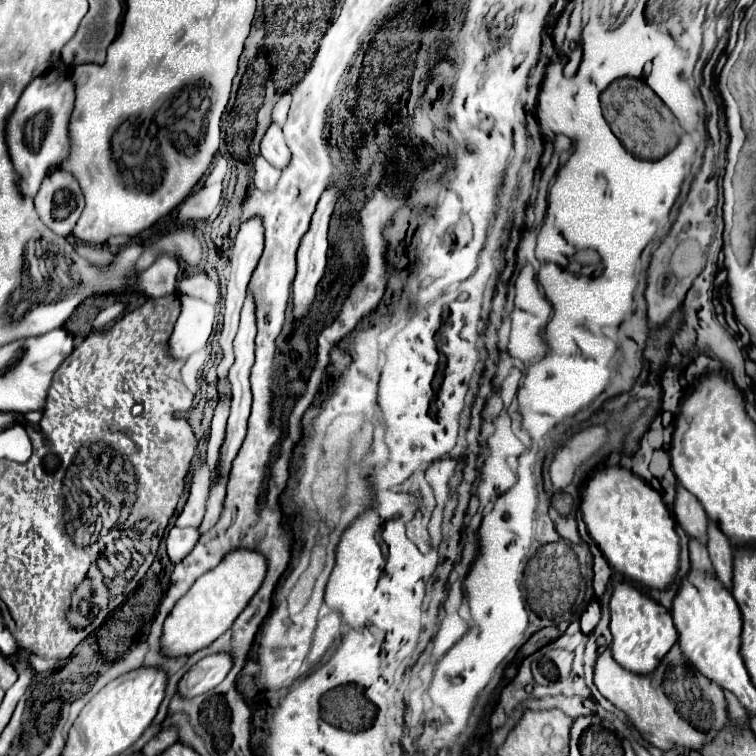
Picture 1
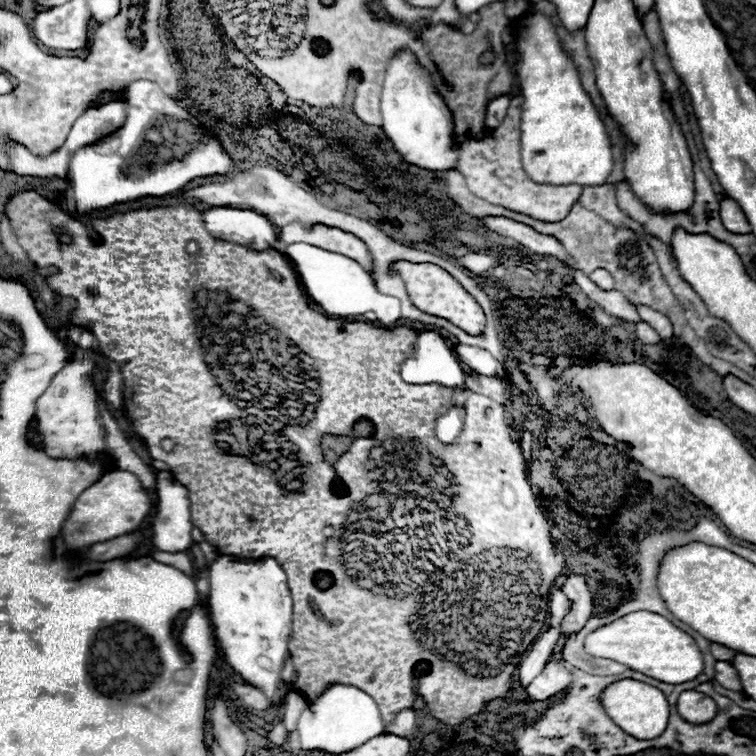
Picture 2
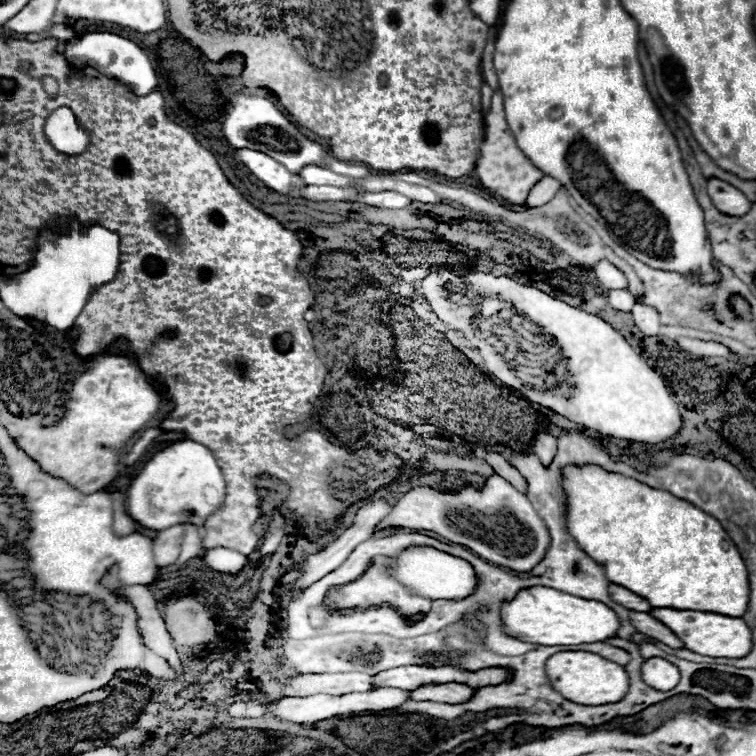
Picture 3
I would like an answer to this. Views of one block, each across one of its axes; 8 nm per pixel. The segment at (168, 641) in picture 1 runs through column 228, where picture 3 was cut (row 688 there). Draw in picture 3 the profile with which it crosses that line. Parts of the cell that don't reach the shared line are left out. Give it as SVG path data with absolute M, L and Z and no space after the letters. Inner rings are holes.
M556 652L546 660L546 672L552 688L560 692L566 700L572 700L576 704L584 706L600 706L600 704L610 704L616 700L622 700L624 694L628 692L628 676L622 666L592 654L592 652Z

